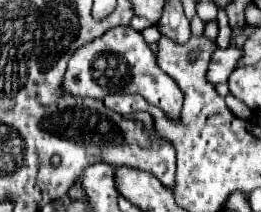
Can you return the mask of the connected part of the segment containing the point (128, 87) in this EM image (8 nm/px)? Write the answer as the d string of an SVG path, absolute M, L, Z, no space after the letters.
M130 27L108 29L102 37L96 37L94 41L78 47L68 61L62 93L74 97L92 97L98 101L102 101L106 93L140 93L150 105L162 109L172 121L178 121L184 99L180 87L172 81L172 77L158 69L156 55L144 37Z

